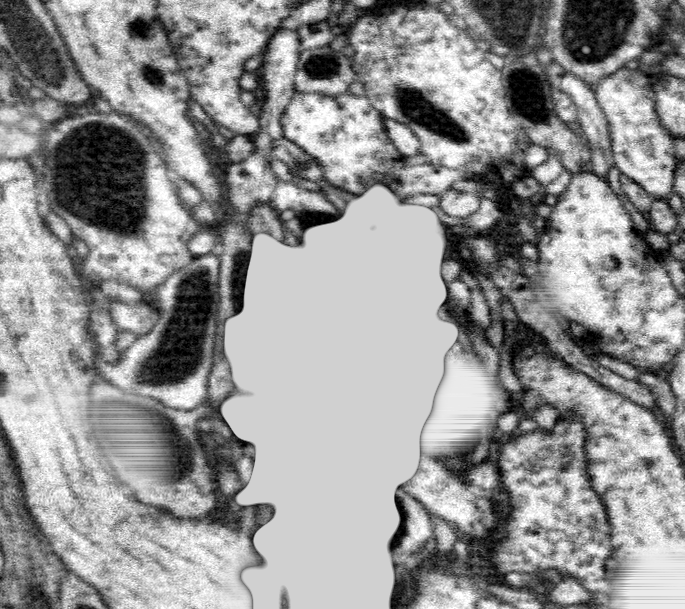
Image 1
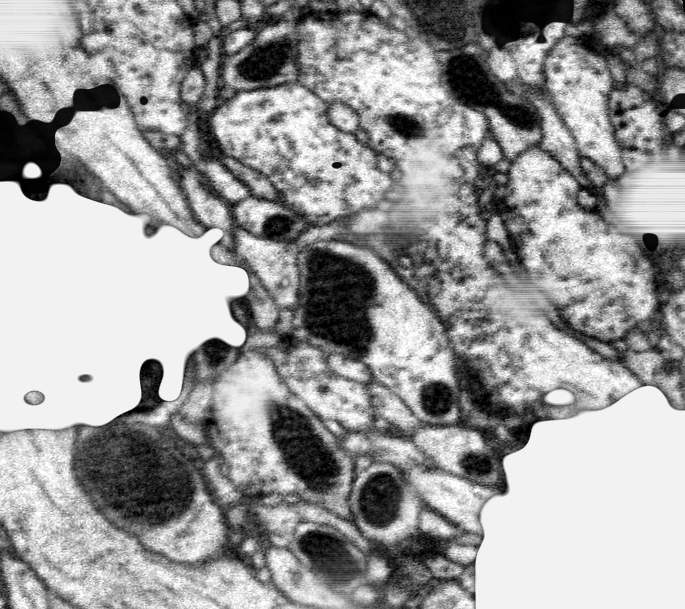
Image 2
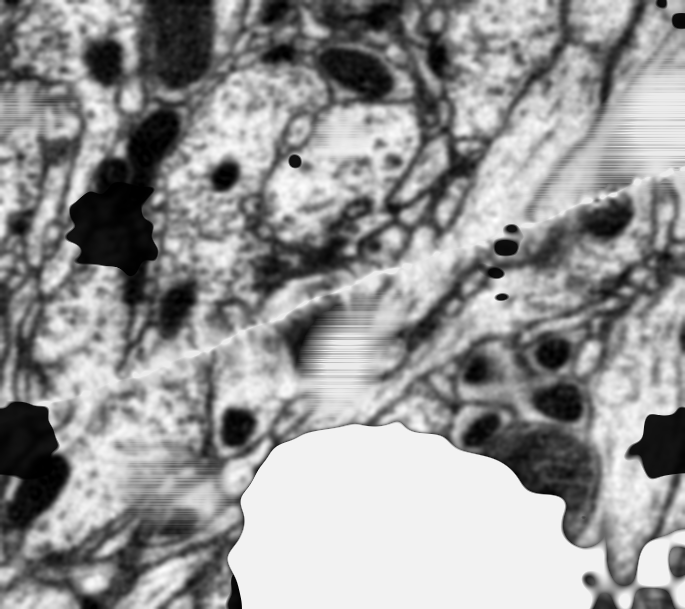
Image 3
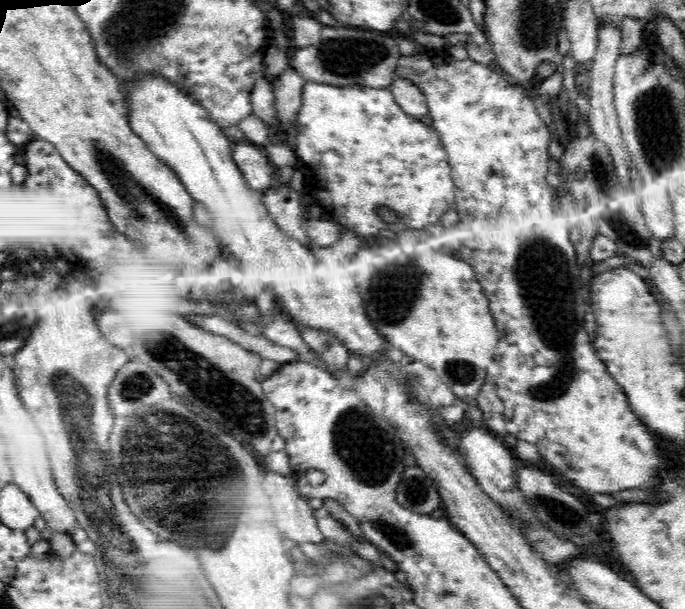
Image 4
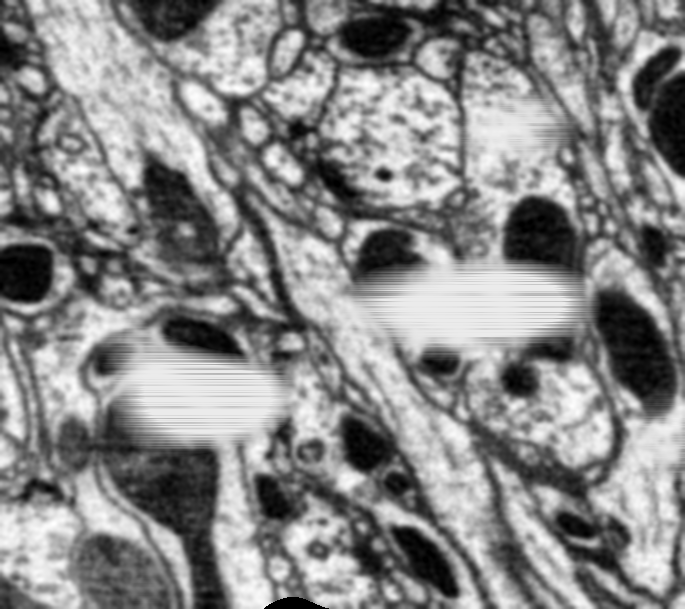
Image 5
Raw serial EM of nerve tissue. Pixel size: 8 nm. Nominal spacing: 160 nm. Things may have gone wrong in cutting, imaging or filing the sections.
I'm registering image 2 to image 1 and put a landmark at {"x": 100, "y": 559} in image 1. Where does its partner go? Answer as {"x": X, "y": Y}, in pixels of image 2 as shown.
{"x": 95, "y": 592}

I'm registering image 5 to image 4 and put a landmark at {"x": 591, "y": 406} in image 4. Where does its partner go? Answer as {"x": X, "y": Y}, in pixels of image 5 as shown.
{"x": 584, "y": 406}

